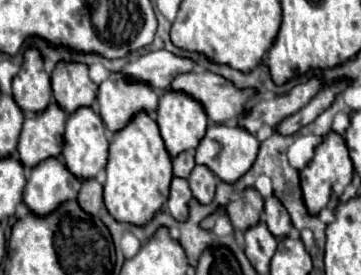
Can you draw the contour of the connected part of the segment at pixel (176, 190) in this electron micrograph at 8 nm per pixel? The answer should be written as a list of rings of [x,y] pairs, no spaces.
[[[175,177],[171,181],[171,193],[167,201],[167,211],[175,221],[187,221],[189,219],[189,203],[193,195],[189,189],[189,183],[185,179]]]

